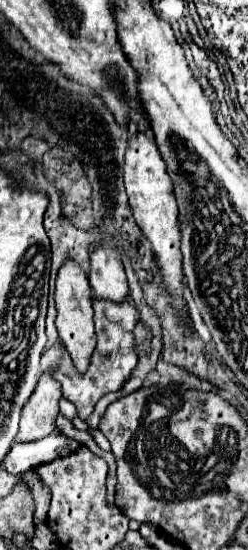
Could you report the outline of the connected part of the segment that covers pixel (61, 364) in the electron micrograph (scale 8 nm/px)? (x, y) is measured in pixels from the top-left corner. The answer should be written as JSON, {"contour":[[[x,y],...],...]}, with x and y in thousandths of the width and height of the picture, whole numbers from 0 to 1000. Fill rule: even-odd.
{"contour":[[[512,538],[488,549],[448,549],[448,545],[415,545],[415,542],[375,542],[375,564],[383,564],[383,607],[391,607],[391,629],[383,640],[367,647],[359,669],[343,676],[319,676],[262,629],[254,625],[214,625],[206,633],[190,633],[165,647],[165,673],[206,673],[214,687],[246,698],[246,713],[254,724],[270,724],[278,731],[302,735],[319,760],[351,764],[391,735],[391,727],[440,713],[472,713],[488,709],[496,695],[528,684],[536,669],[552,665],[552,640],[544,640],[544,611],[536,600],[560,589],[560,564],[544,560],[528,538]]]}

